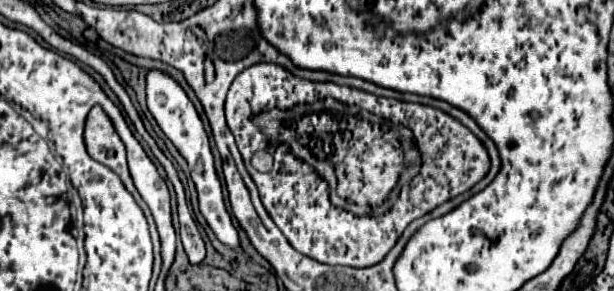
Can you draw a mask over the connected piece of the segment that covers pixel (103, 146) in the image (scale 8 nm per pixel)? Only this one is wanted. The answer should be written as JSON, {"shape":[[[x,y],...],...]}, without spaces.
{"shape":[[[98,106],[98,108],[92,108],[88,118],[86,118],[86,128],[84,128],[84,142],[86,142],[86,148],[88,148],[88,154],[108,166],[112,172],[116,172],[120,176],[120,180],[124,182],[126,190],[134,196],[134,200],[138,202],[138,206],[142,208],[148,224],[150,224],[150,234],[152,234],[152,242],[154,242],[154,252],[156,252],[156,272],[158,272],[158,264],[160,264],[160,258],[158,258],[158,252],[160,252],[160,240],[158,240],[158,232],[156,232],[156,224],[152,220],[152,214],[148,210],[148,206],[142,202],[138,190],[134,188],[132,184],[132,178],[130,178],[130,172],[128,172],[128,166],[126,166],[126,150],[124,150],[124,144],[120,140],[120,136],[116,134],[112,122],[108,120],[106,112]]]}

